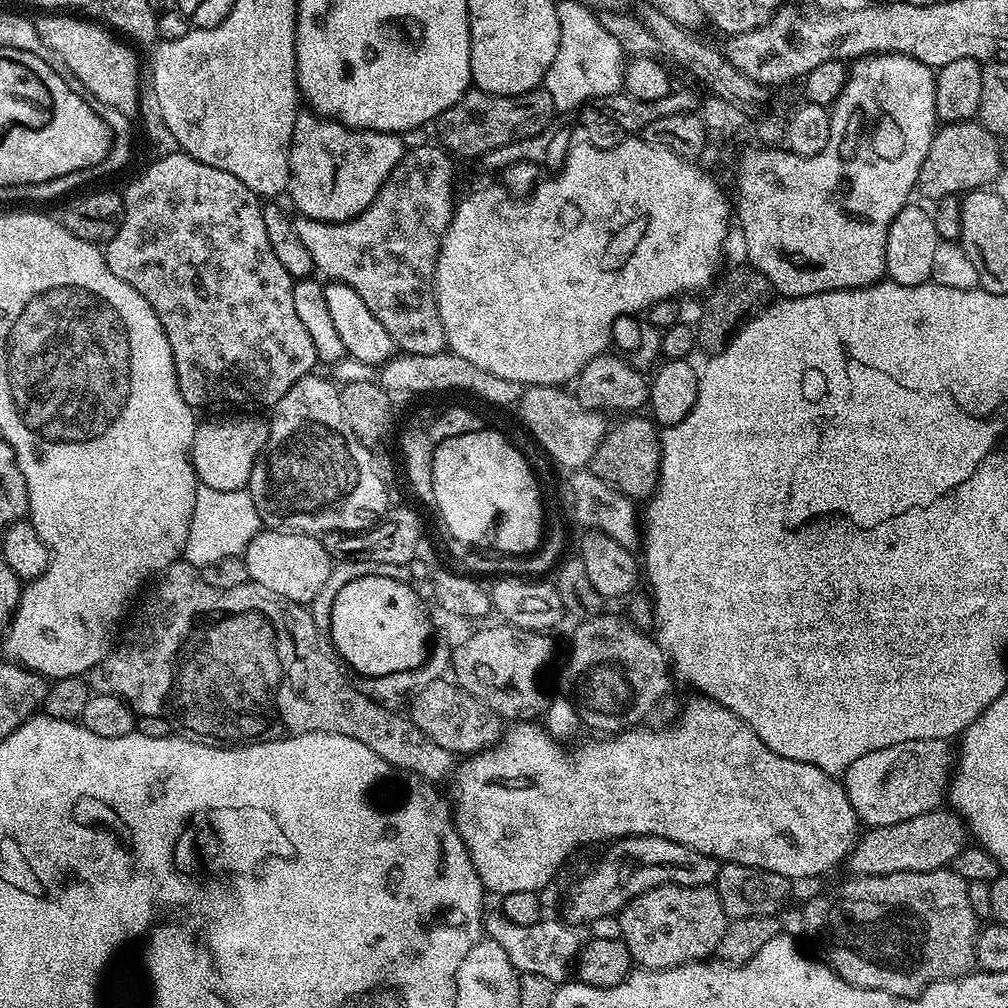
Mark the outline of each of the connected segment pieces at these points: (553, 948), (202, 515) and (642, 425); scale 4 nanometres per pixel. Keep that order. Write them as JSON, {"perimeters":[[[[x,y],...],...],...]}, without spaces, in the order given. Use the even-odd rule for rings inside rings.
{"perimeters":[[[[492,910],[485,915],[483,935],[498,942],[517,972],[520,974],[542,974],[542,978],[553,982],[569,979],[577,957],[580,955],[582,939],[573,925],[563,919],[548,920],[541,918],[534,926],[518,926],[510,922],[499,910]]],[[[200,484],[195,494],[194,514],[191,515],[183,559],[201,568],[222,558],[243,555],[261,528],[257,508],[245,489],[222,491]]],[[[632,414],[621,419],[624,420],[621,424],[613,423],[604,433],[598,450],[594,450],[590,465],[592,473],[602,478],[602,482],[614,486],[614,490],[618,490],[623,496],[629,496],[631,500],[637,502],[643,501],[655,492],[656,483],[660,477],[660,432],[657,425],[647,415],[644,415],[645,417],[640,415],[644,414]]]]}

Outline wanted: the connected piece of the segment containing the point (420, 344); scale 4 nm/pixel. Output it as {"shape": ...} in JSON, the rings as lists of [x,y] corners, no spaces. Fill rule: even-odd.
{"shape":[[[420,144],[417,148],[409,147],[405,151],[403,158],[398,162],[398,166],[394,166],[392,173],[386,178],[386,182],[382,182],[374,202],[370,202],[370,206],[366,206],[366,210],[362,210],[362,214],[358,214],[352,220],[338,222],[337,224],[322,222],[321,220],[309,220],[307,218],[296,220],[298,238],[302,238],[302,242],[306,245],[306,250],[310,250],[310,254],[314,258],[315,271],[317,273],[321,272],[319,275],[325,281],[345,284],[350,286],[350,290],[355,290],[361,296],[362,302],[366,302],[366,306],[370,309],[370,314],[374,314],[374,318],[378,318],[378,322],[382,322],[382,326],[386,326],[386,334],[390,334],[390,338],[394,338],[397,349],[404,354],[438,354],[448,348],[446,330],[442,326],[442,318],[438,314],[438,306],[436,305],[435,282],[436,259],[440,253],[440,244],[444,241],[444,235],[450,226],[454,211],[454,199],[452,200],[452,163],[454,163],[454,160],[443,147],[433,144]]]}

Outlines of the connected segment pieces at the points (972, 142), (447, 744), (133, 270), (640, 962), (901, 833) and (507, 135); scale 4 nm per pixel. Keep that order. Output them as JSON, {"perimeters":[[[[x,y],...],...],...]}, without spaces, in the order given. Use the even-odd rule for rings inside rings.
{"perimeters":[[[[975,119],[953,120],[937,127],[930,150],[926,150],[926,158],[922,158],[922,166],[918,170],[918,192],[935,202],[943,196],[967,194],[991,185],[988,183],[1000,172],[1000,148],[996,144],[999,144],[997,137]]],[[[441,678],[430,682],[413,698],[410,705],[410,719],[430,738],[438,742],[447,752],[460,758],[473,756],[475,752],[485,752],[504,735],[505,725],[500,725],[501,717],[487,704],[478,702],[466,690],[459,688],[451,679]]],[[[181,150],[168,157],[153,159],[152,162],[141,176],[136,176],[129,182],[128,189],[123,189],[124,217],[118,234],[114,234],[114,238],[103,249],[104,260],[110,270],[114,270],[122,282],[134,286],[134,290],[138,290],[138,294],[150,302],[154,314],[158,314],[158,322],[162,322],[164,333],[170,342],[178,390],[192,409],[201,410],[207,404],[261,404],[265,410],[271,409],[282,398],[282,394],[294,386],[294,382],[309,375],[315,369],[312,367],[317,367],[318,361],[310,333],[302,327],[302,321],[294,310],[292,276],[286,274],[282,262],[278,262],[274,250],[270,250],[270,238],[266,238],[266,222],[262,222],[264,209],[261,197],[250,191],[246,182],[240,181],[234,174],[218,169],[217,166],[204,165]]],[[[663,884],[657,888],[638,894],[638,898],[630,901],[618,913],[621,922],[620,939],[629,948],[633,965],[644,970],[658,968],[677,968],[680,964],[704,962],[708,956],[717,951],[722,942],[722,934],[726,934],[730,918],[722,910],[722,902],[718,898],[715,887],[712,886],[678,886]]],[[[937,810],[906,818],[894,826],[868,828],[848,853],[846,868],[852,876],[885,876],[899,872],[933,872],[947,868],[966,847],[966,825],[955,812]]],[[[542,86],[517,96],[490,94],[483,92],[481,88],[473,87],[458,102],[454,102],[454,106],[450,106],[438,117],[434,129],[436,128],[437,134],[440,135],[439,143],[453,157],[479,158],[490,150],[498,150],[498,146],[548,132],[554,124],[552,116],[556,115],[554,98],[550,98],[550,94]]]]}

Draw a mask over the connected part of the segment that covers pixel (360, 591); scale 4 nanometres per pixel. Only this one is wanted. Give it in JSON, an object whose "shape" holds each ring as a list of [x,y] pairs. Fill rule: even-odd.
{"shape":[[[370,576],[349,582],[338,591],[338,598],[334,598],[334,606],[328,619],[327,635],[332,636],[331,647],[335,655],[349,669],[352,667],[353,673],[361,676],[398,674],[398,670],[414,670],[427,658],[430,651],[428,639],[432,636],[432,620],[428,617],[419,594],[412,588],[416,589],[411,583],[394,578]]]}

